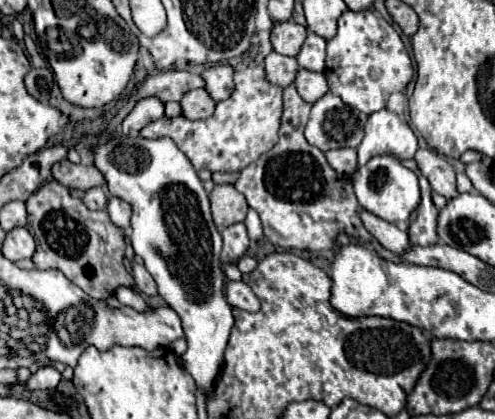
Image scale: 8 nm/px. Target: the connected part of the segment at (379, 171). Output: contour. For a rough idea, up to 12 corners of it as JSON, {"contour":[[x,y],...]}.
{"contour":[[389,155],[353,175],[363,209],[397,223],[419,205],[417,175]]}

